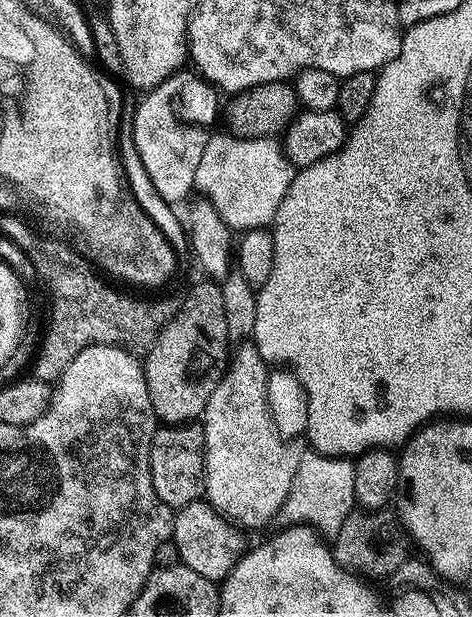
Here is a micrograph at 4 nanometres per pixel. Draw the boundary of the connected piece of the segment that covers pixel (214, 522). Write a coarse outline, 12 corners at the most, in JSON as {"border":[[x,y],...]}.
{"border":[[204,499],[176,509],[180,563],[224,581],[246,533]]}

